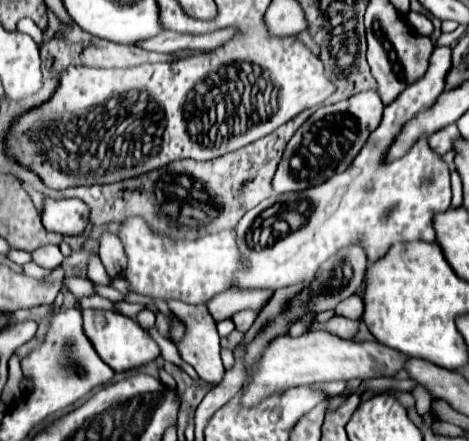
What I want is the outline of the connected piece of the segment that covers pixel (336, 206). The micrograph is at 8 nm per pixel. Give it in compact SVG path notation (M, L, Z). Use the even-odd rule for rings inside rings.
M445 46L433 50L427 72L421 80L413 82L413 86L407 86L393 104L385 106L381 124L371 132L361 154L345 172L335 174L325 184L305 192L267 198L239 220L235 226L237 248L249 264L245 272L237 272L233 288L277 290L309 282L329 256L351 244L361 244L367 250L369 262L377 262L395 242L435 242L433 216L451 206L447 164L429 148L427 138L421 138L409 154L391 164L385 164L383 158L401 126L417 112L429 108L445 90L445 74L449 74L449 66L451 48ZM423 178L431 178L431 182L423 182Z

